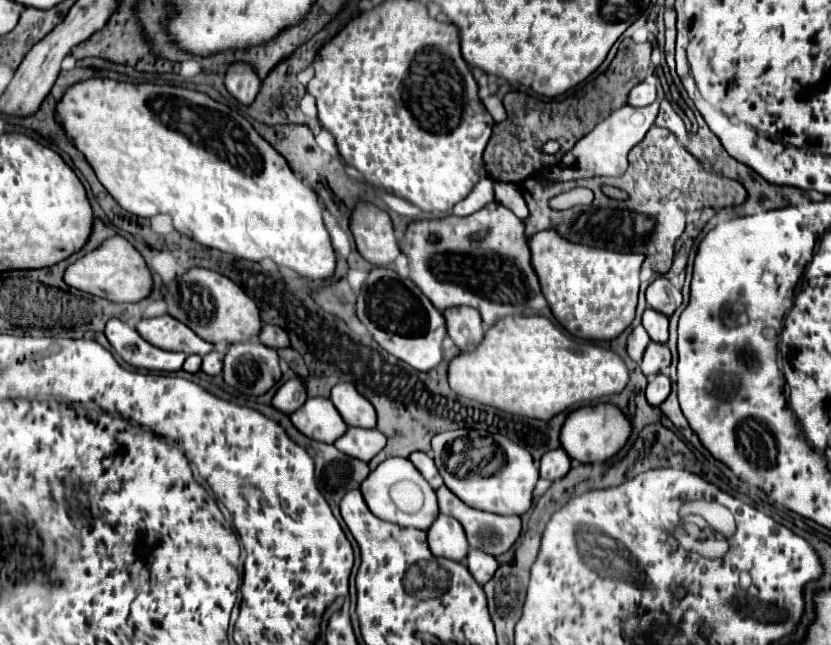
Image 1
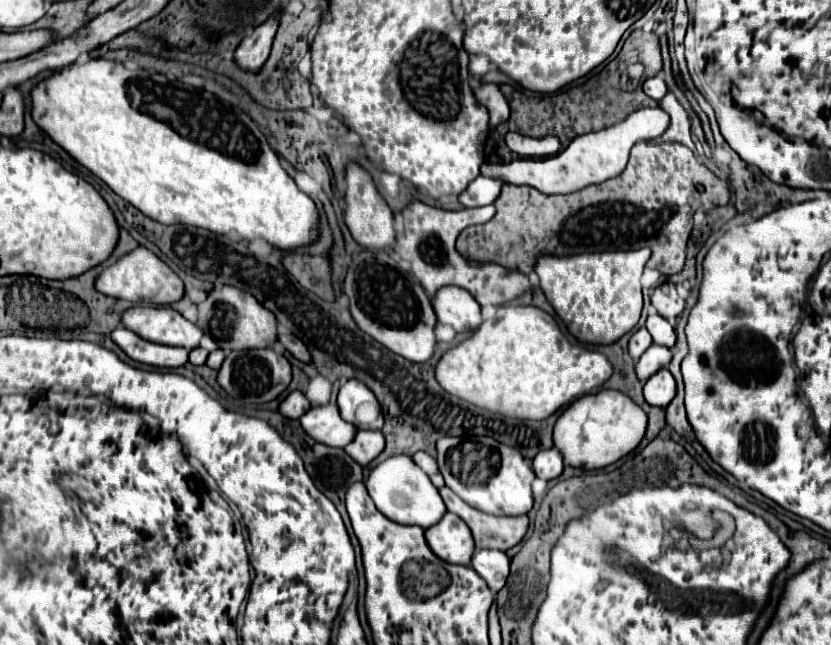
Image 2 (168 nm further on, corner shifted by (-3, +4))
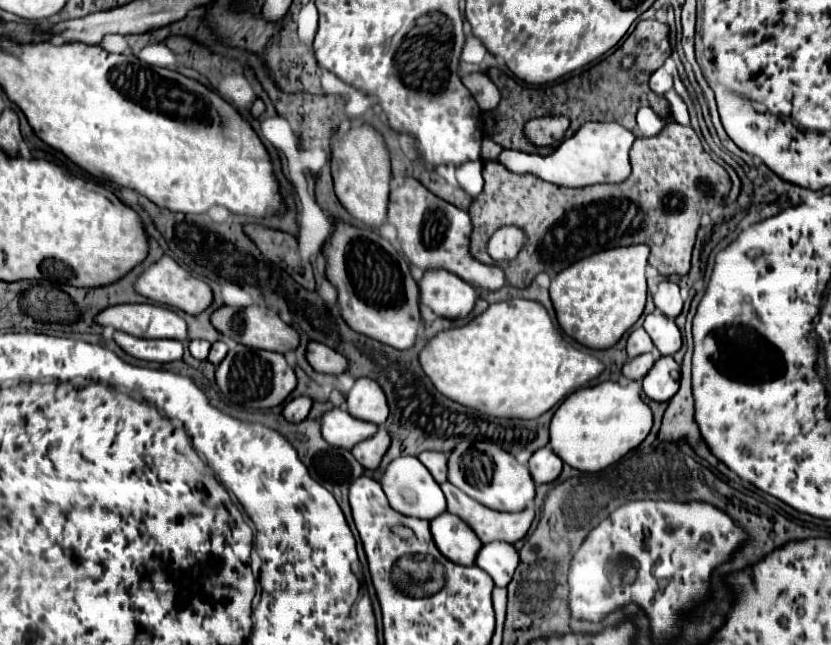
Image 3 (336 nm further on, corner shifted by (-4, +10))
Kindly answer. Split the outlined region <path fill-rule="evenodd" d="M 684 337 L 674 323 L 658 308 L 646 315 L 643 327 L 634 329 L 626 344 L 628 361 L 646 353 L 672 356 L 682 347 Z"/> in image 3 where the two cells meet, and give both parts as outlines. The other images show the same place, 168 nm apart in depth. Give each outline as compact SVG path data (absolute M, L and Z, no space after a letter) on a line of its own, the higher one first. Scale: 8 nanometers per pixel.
M658 308L646 315L643 328L652 339L658 355L672 356L682 347L684 337L680 329L673 318L666 317Z
M643 327L634 329L627 339L626 351L628 361L646 353L656 353L655 345L648 333L644 331Z

